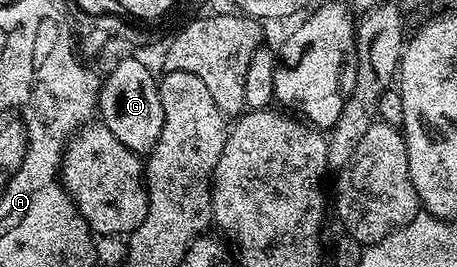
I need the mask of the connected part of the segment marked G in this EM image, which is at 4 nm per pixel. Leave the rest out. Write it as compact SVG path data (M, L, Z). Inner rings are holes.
M124 57L98 85L98 117L102 124L137 155L147 154L160 138L162 129L162 99L157 78L136 57Z

